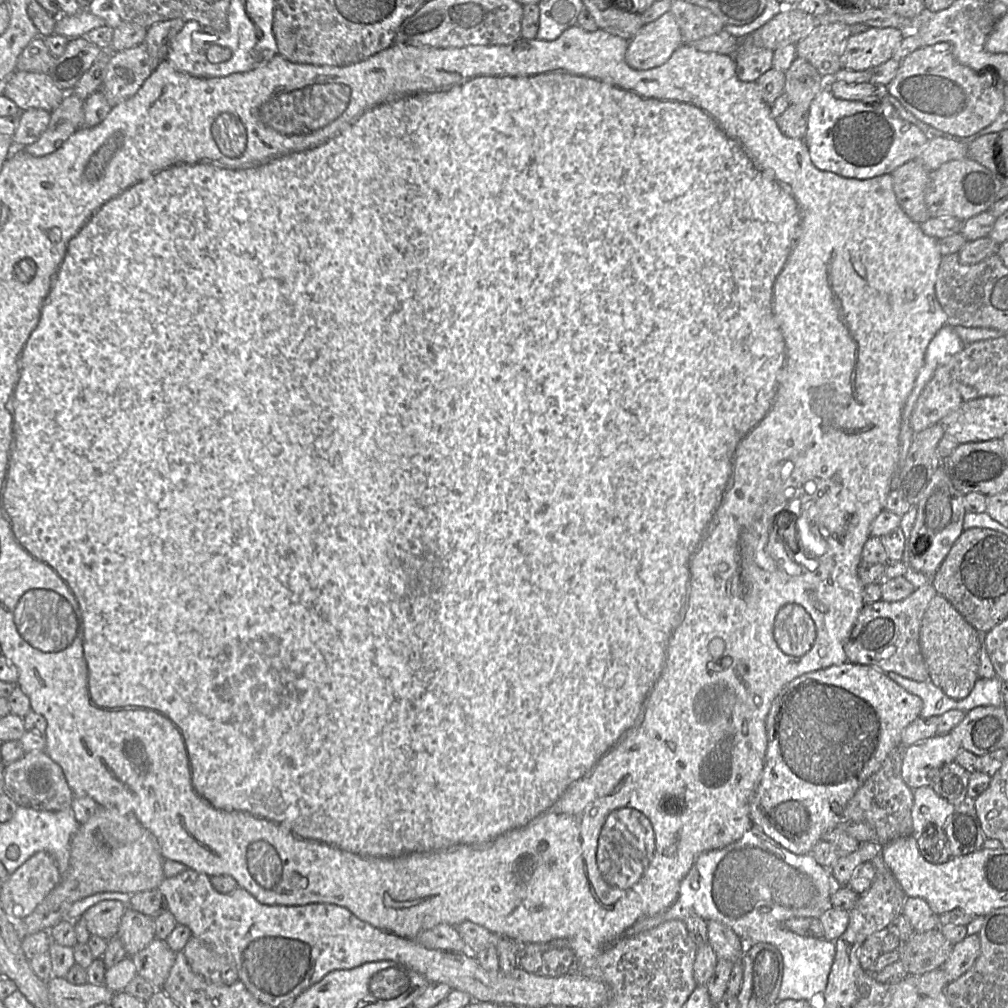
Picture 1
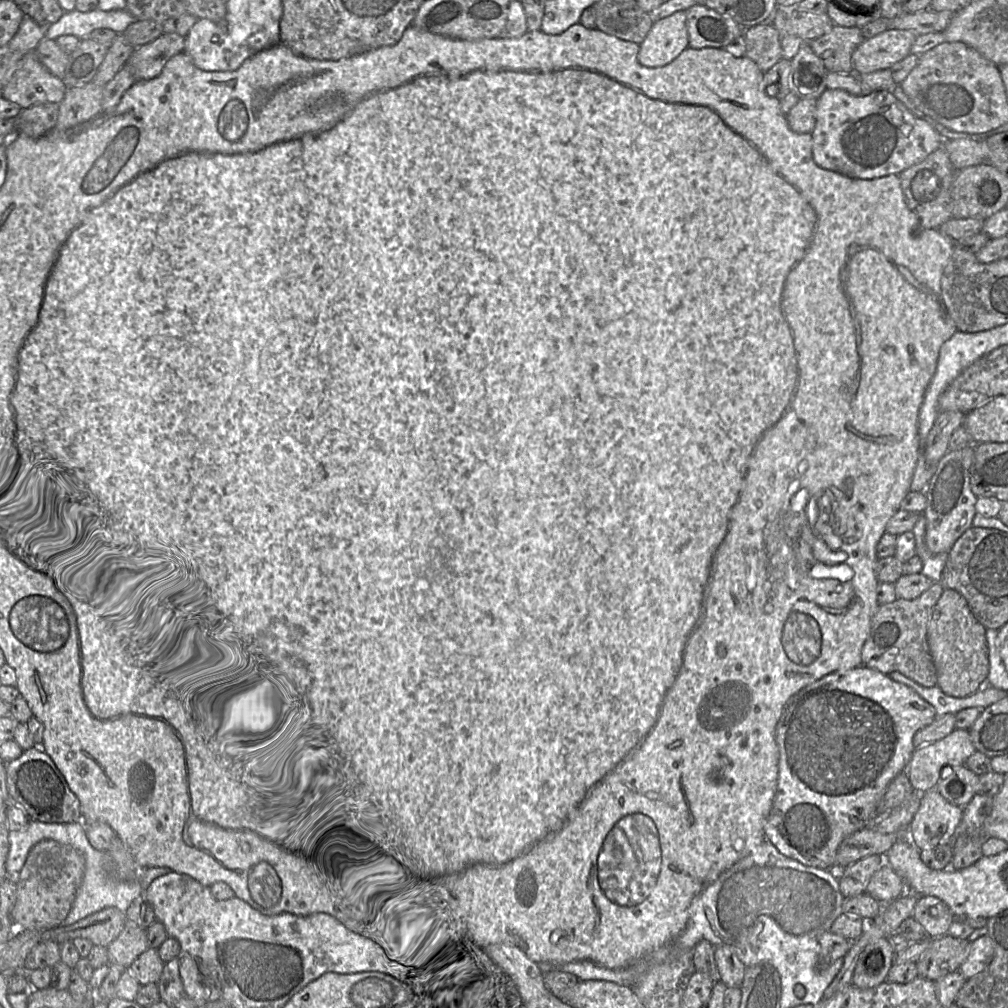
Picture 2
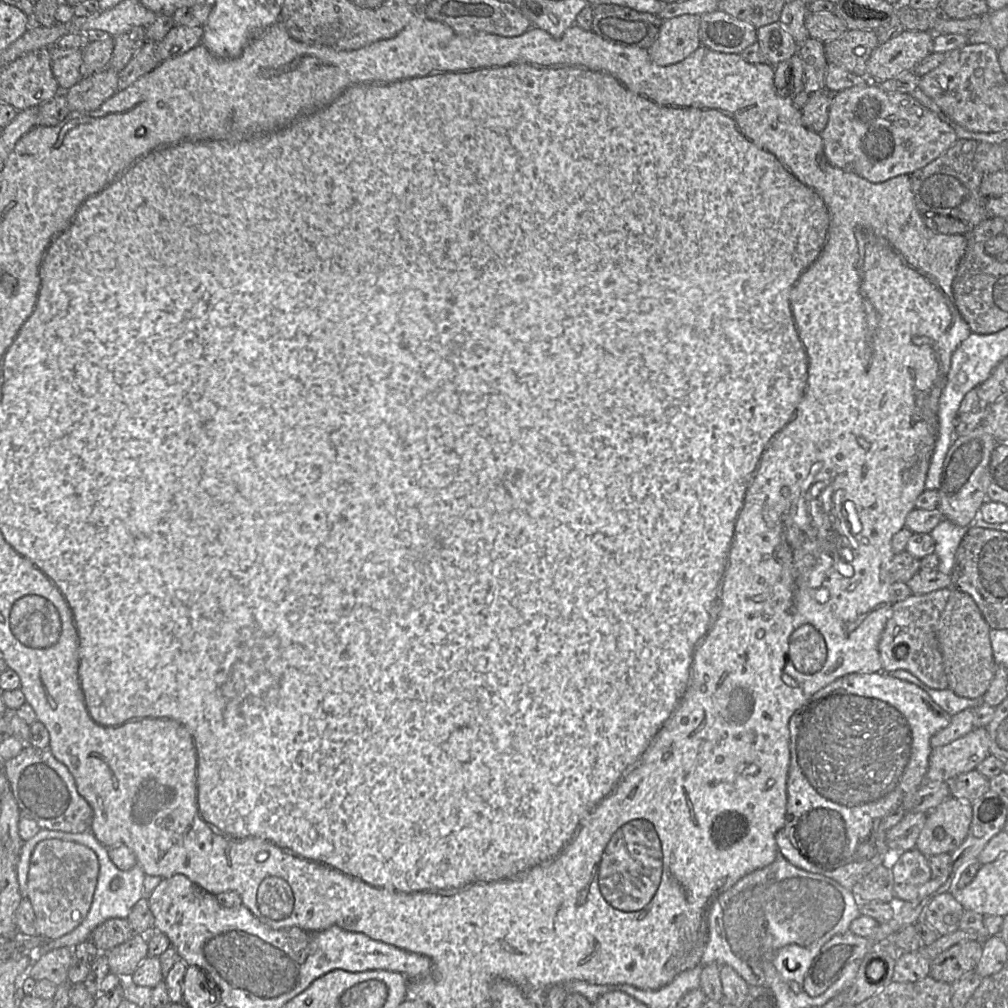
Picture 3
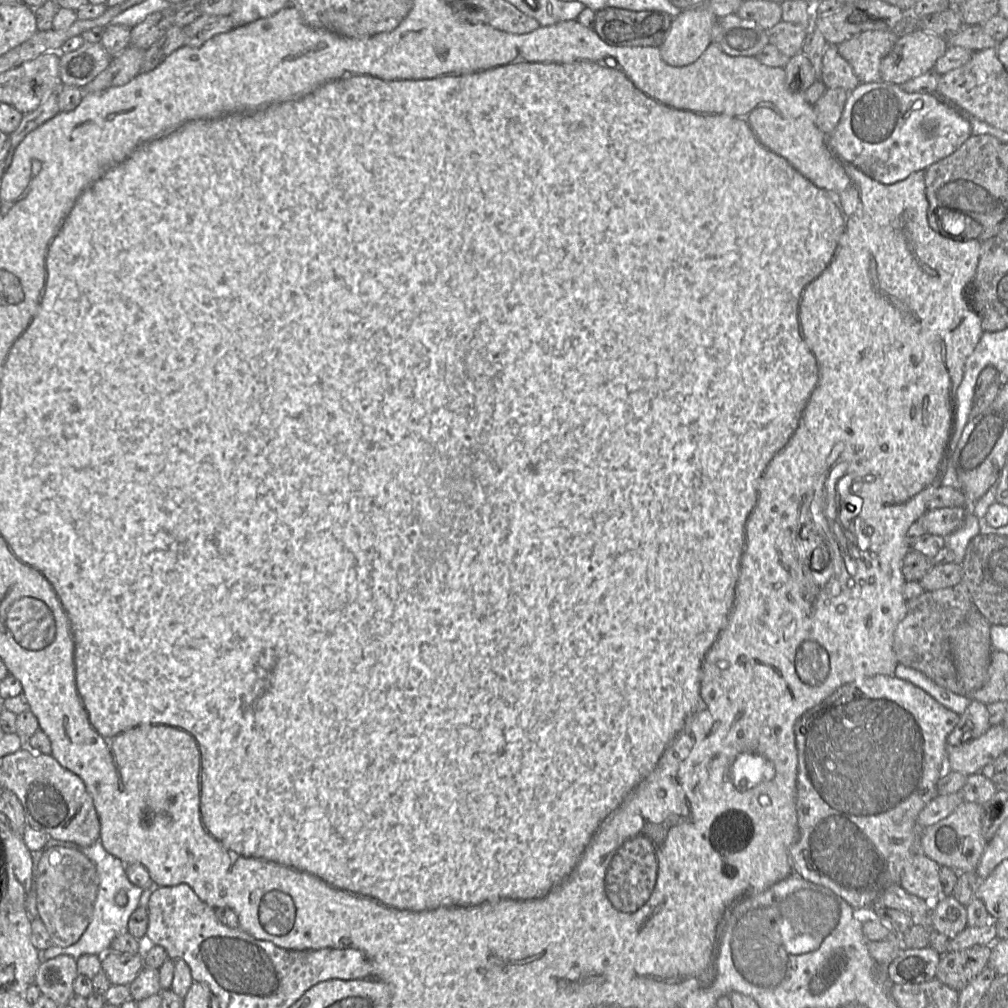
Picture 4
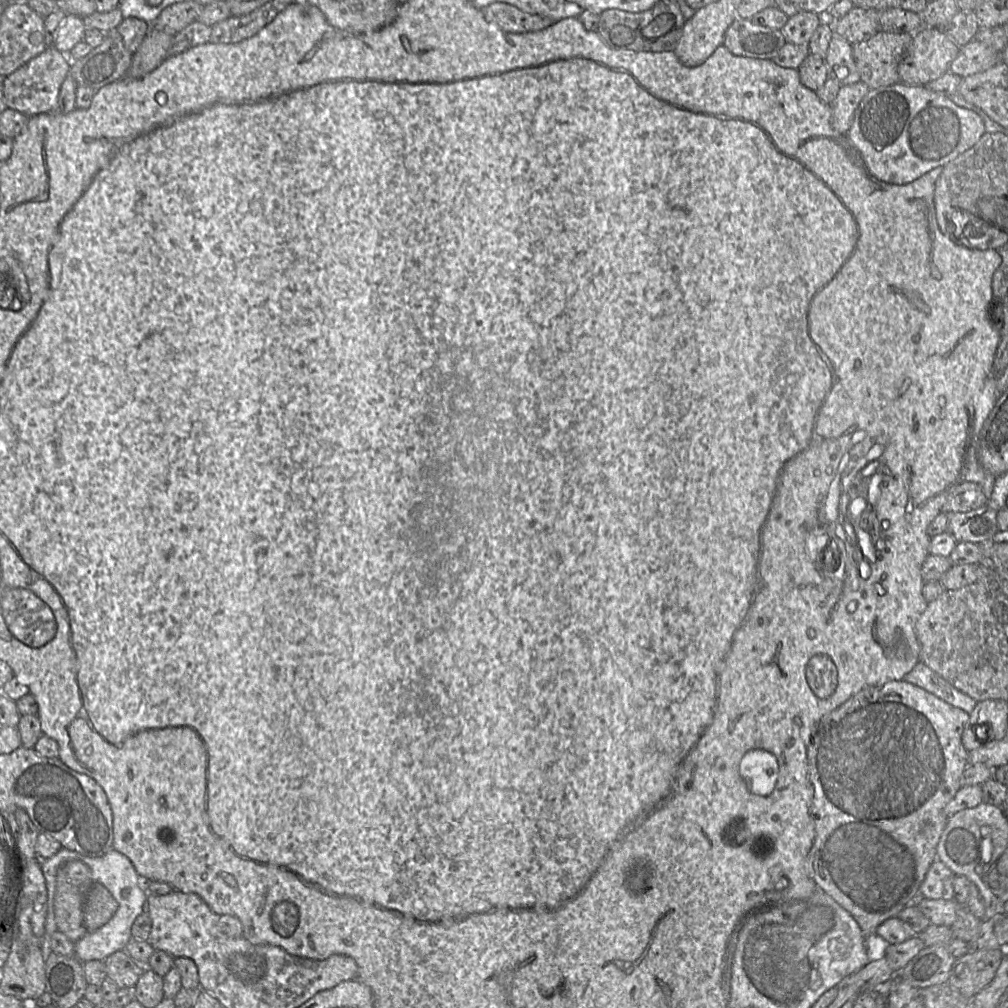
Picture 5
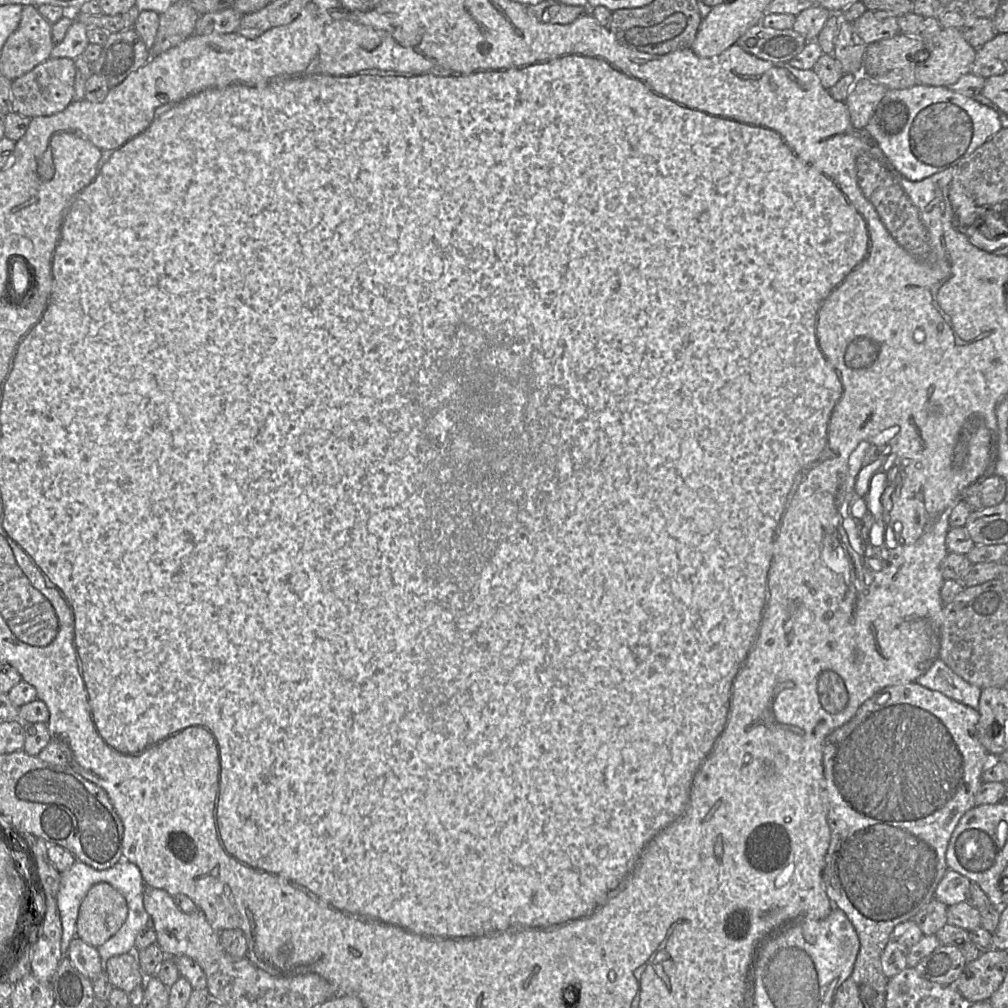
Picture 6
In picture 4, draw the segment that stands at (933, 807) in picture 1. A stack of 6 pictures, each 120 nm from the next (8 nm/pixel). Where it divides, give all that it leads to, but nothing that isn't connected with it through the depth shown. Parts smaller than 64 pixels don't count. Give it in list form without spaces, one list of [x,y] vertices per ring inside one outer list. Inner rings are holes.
[[[964,801],[949,816],[925,828],[920,833],[920,851],[958,873],[974,872],[988,844],[982,833],[982,807],[975,802]]]

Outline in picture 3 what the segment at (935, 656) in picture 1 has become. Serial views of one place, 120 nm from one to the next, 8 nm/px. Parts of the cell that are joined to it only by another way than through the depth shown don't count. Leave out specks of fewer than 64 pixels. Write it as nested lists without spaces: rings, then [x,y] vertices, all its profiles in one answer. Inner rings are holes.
[[[951,587],[948,601],[938,622],[937,640],[943,658],[948,688],[958,696],[981,699],[991,683],[996,663],[989,631],[990,626],[971,596],[957,587]]]

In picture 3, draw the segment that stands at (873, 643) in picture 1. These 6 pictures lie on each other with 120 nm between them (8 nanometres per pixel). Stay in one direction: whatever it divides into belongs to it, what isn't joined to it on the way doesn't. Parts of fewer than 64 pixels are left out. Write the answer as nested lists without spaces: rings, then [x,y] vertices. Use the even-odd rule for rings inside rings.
[[[946,587],[927,594],[911,594],[905,600],[893,603],[878,644],[881,672],[906,670],[930,688],[943,690],[949,687],[937,640],[937,628],[950,592],[951,587]]]

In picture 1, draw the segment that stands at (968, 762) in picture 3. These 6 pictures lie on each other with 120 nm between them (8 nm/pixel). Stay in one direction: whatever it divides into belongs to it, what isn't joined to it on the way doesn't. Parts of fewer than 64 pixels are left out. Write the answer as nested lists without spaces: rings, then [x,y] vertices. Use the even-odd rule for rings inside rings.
[[[950,733],[935,735],[903,748],[903,781],[912,790],[932,787],[933,778],[944,765],[954,762],[960,749],[960,744]]]

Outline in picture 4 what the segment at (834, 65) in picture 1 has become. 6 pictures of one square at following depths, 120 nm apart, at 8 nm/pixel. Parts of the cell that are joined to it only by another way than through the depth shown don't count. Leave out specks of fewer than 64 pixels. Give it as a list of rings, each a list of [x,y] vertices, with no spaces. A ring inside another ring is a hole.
[[[866,30],[838,44],[837,50],[851,65],[860,83],[872,83],[880,81],[880,63],[898,38],[889,30]]]

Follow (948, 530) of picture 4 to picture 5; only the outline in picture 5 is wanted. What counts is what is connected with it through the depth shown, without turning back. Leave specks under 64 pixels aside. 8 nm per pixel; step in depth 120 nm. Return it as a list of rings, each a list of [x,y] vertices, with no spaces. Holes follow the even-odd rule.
[[[987,505],[968,512],[949,512],[948,530],[958,542],[993,542],[994,535],[999,531],[997,511]]]

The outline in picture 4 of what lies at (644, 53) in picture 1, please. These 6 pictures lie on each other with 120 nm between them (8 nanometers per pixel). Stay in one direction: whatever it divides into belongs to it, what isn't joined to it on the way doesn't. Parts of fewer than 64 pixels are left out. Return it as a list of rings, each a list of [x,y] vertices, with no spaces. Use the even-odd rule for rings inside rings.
[[[703,6],[683,9],[673,17],[669,32],[659,47],[664,62],[682,67],[695,62],[712,43],[716,15]]]

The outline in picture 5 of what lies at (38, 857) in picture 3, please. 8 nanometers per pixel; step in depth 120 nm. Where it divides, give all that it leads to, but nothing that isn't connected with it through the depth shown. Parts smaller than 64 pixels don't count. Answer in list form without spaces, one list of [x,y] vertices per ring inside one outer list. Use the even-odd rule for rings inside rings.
[[[81,861],[63,864],[56,876],[53,912],[57,929],[76,942],[87,932],[83,922],[83,905],[93,884],[90,868]]]

